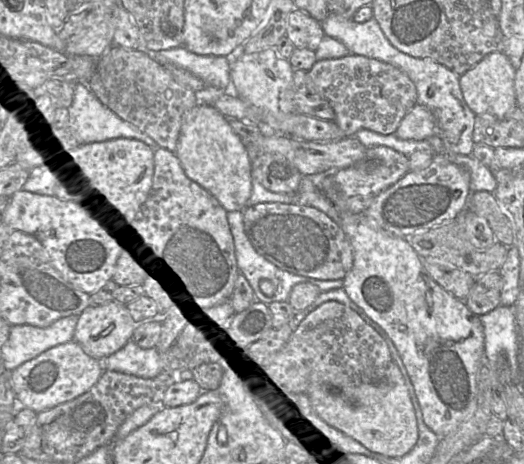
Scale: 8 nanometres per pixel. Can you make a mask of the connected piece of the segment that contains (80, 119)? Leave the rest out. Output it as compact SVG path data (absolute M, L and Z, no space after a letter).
M76 83L73 102L68 110L71 131L80 145L131 138L144 142L153 151L160 148L148 135L104 106L86 84Z

